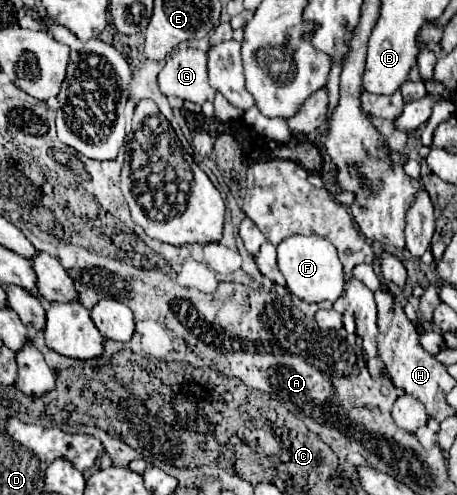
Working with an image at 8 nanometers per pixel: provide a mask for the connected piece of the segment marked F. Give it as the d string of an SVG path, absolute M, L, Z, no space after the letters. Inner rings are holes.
M292 236L292 238L284 238L284 242L278 244L278 268L286 278L286 288L298 296L300 300L308 302L308 304L320 304L324 300L334 302L342 292L344 292L344 272L342 272L342 262L336 254L336 248L320 238L320 236Z

